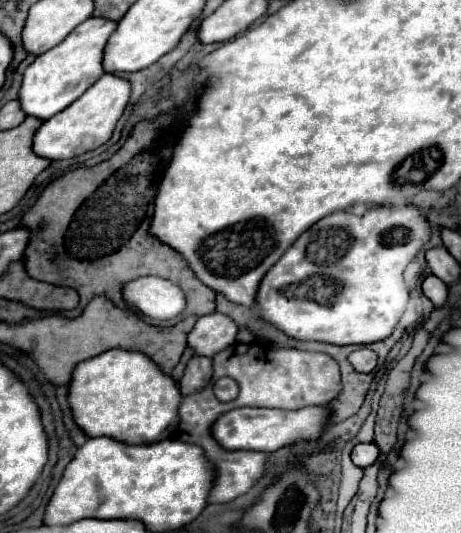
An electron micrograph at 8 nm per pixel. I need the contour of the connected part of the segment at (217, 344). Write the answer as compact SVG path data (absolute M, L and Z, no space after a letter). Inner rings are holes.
M220 313L204 315L196 321L194 329L188 335L188 347L194 351L194 355L200 357L214 357L224 347L230 347L236 343L238 327L232 319Z

